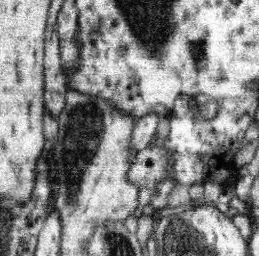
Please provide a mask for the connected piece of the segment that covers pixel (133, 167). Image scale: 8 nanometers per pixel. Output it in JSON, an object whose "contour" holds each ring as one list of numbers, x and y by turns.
{"contour":[[148,143,140,149,127,171,127,178,139,189,150,189,150,204,168,212,167,197,177,181,173,178,173,157,163,145]]}

